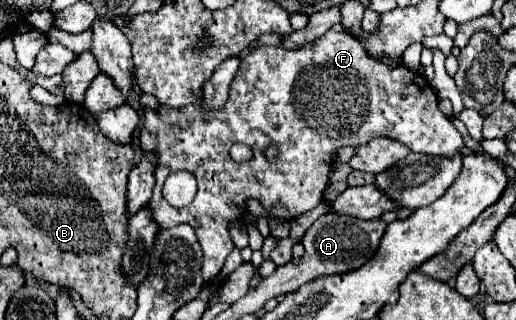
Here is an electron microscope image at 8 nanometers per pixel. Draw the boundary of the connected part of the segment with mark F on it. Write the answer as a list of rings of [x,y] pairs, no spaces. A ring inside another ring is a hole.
[[[328,30],[324,36],[320,36],[316,42],[312,42],[312,46],[304,46],[304,48],[300,48],[300,50],[284,50],[282,46],[260,46],[260,48],[256,48],[254,52],[250,52],[246,58],[242,58],[240,68],[238,68],[238,72],[236,72],[236,76],[234,76],[234,80],[232,80],[232,84],[230,84],[230,98],[228,98],[228,102],[226,102],[226,106],[224,106],[222,112],[202,112],[198,104],[190,104],[190,106],[178,108],[178,110],[160,106],[158,112],[144,108],[144,128],[142,128],[142,132],[140,132],[140,146],[142,146],[142,150],[154,150],[154,152],[158,152],[156,186],[154,186],[154,194],[152,194],[152,200],[150,200],[150,208],[152,208],[152,214],[154,214],[156,222],[160,224],[160,228],[178,226],[178,224],[190,224],[190,226],[196,230],[196,236],[198,236],[198,240],[200,240],[200,244],[202,244],[202,250],[204,250],[202,276],[204,276],[204,280],[208,282],[208,280],[212,280],[212,278],[218,276],[220,268],[224,266],[226,256],[228,256],[228,254],[232,252],[232,248],[234,248],[234,244],[232,244],[232,240],[230,240],[230,234],[228,234],[228,224],[230,224],[230,220],[236,220],[236,218],[242,216],[242,212],[246,212],[246,200],[248,200],[248,198],[256,198],[260,204],[268,204],[268,212],[270,212],[270,215],[274,218],[280,220],[294,220],[294,218],[298,218],[300,214],[304,214],[304,212],[316,208],[316,206],[324,200],[322,194],[324,194],[324,188],[326,188],[326,184],[328,184],[328,174],[330,174],[330,166],[332,166],[332,162],[330,162],[330,160],[332,160],[332,154],[334,154],[338,148],[342,148],[342,146],[354,146],[354,148],[358,148],[358,146],[370,142],[370,140],[376,138],[376,136],[394,138],[394,140],[406,144],[412,152],[422,152],[422,154],[430,154],[430,156],[442,156],[442,158],[462,156],[460,148],[466,146],[466,144],[464,144],[464,136],[462,136],[462,134],[456,130],[456,126],[438,110],[438,96],[436,96],[436,92],[432,90],[432,86],[428,84],[428,80],[426,80],[424,76],[420,76],[418,72],[408,70],[406,66],[386,66],[386,64],[382,64],[382,62],[376,62],[374,58],[370,58],[370,56],[366,54],[362,42],[360,42],[356,36],[352,36],[352,34],[344,32],[344,30],[340,30],[340,32]],[[234,142],[244,142],[244,144],[248,144],[248,146],[252,148],[252,152],[254,152],[254,158],[252,158],[250,162],[246,162],[246,164],[234,162],[234,160],[230,158],[230,146],[232,146]],[[268,144],[278,144],[278,150],[280,150],[278,156],[276,156],[276,160],[272,160],[272,162],[264,156],[264,148],[266,148]],[[178,170],[188,170],[188,172],[192,172],[192,174],[196,176],[196,180],[198,180],[198,194],[196,194],[194,202],[192,202],[190,206],[186,206],[186,208],[174,208],[174,206],[170,206],[170,204],[164,200],[164,196],[162,196],[164,180],[166,180],[172,172],[178,172]]]

